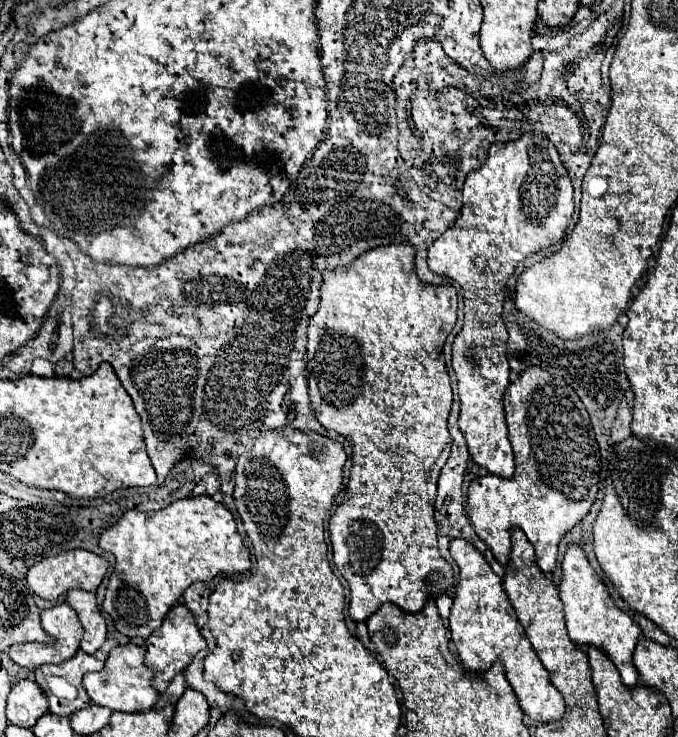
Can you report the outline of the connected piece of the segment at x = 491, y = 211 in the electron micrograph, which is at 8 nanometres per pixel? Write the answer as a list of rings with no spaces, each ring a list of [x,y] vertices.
[[[524,134],[512,142],[496,142],[488,150],[488,158],[480,170],[474,170],[466,176],[464,188],[464,206],[460,218],[432,244],[428,250],[428,266],[434,274],[450,278],[460,284],[464,292],[464,326],[454,338],[452,344],[452,370],[458,380],[460,394],[460,418],[458,426],[466,438],[470,458],[474,464],[486,468],[490,474],[512,478],[514,476],[514,454],[508,442],[508,430],[504,422],[502,398],[510,384],[510,368],[506,360],[506,326],[502,320],[502,306],[506,298],[506,282],[520,262],[528,256],[560,244],[566,236],[574,214],[572,200],[572,182],[566,174],[566,168],[560,162],[560,156],[554,144],[540,134]]]

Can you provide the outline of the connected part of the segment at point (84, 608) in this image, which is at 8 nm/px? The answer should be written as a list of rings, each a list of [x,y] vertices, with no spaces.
[[[68,590],[66,600],[76,610],[84,628],[84,638],[80,648],[86,654],[94,654],[106,640],[106,620],[98,610],[96,594],[86,590]]]

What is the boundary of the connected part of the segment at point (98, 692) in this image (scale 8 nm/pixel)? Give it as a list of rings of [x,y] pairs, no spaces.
[[[130,642],[112,648],[106,658],[106,666],[100,672],[84,676],[84,688],[90,700],[98,706],[106,706],[110,710],[120,710],[120,712],[140,712],[154,708],[158,692],[150,684],[152,672],[144,666],[144,654],[146,654],[144,646],[136,646]]]

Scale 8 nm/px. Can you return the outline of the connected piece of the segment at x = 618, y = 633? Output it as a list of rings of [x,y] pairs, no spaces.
[[[572,544],[566,550],[566,556],[562,560],[562,584],[560,584],[560,598],[564,604],[564,614],[566,614],[566,628],[570,640],[580,646],[596,646],[602,650],[618,668],[622,682],[626,686],[636,686],[638,684],[638,672],[632,664],[632,652],[638,640],[642,638],[642,630],[638,624],[622,612],[610,598],[602,578],[594,572],[594,568],[588,564],[586,554],[582,552],[580,546]]]

